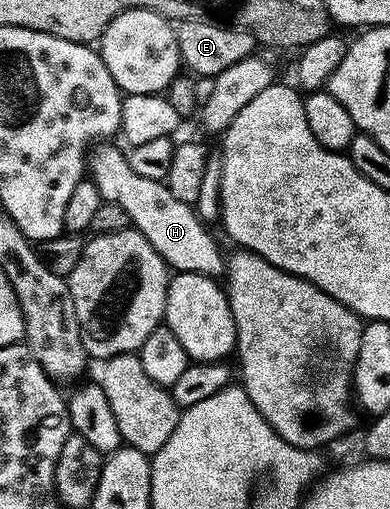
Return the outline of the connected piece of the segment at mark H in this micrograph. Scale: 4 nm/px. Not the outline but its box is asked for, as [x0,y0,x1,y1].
[86,145,226,277]

